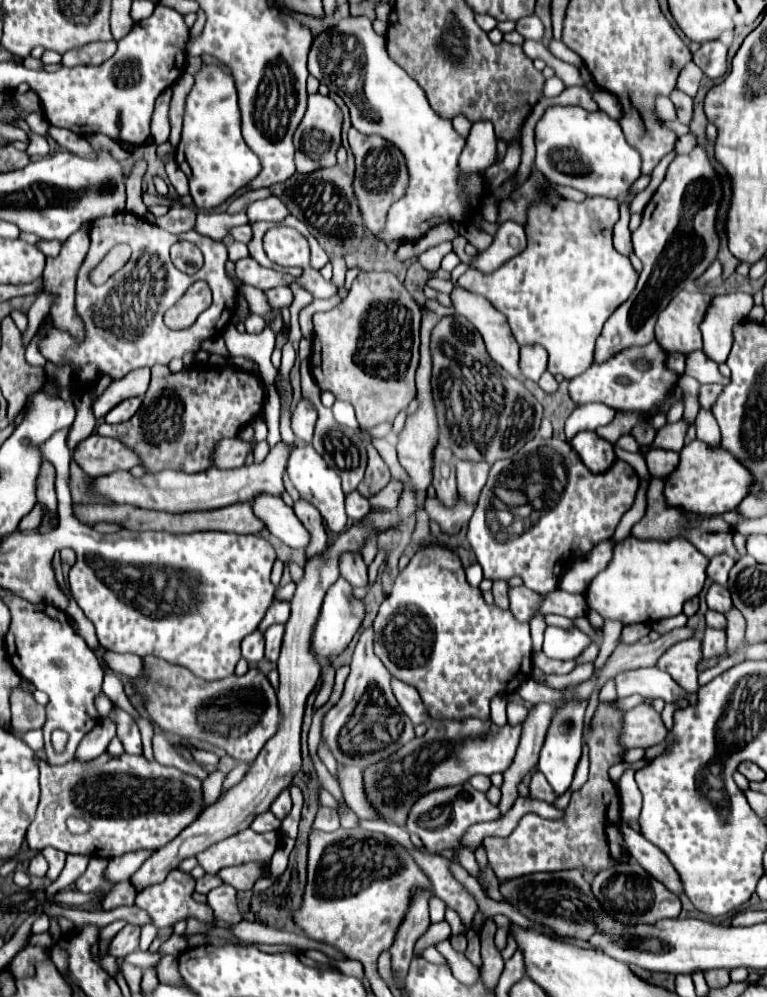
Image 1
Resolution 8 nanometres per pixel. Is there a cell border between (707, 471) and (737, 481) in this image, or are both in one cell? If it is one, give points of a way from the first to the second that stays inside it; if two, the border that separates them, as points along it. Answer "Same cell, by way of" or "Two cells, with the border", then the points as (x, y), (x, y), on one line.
Same cell, by way of (719, 478), (737, 478)

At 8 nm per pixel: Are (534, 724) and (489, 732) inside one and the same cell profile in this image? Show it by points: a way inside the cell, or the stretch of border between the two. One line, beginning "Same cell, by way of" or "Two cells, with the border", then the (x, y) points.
Two cells, with the border (503, 774), (511, 766), (511, 763), (515, 758), (517, 749), (519, 748), (519, 743), (521, 740), (523, 730), (522, 723)

